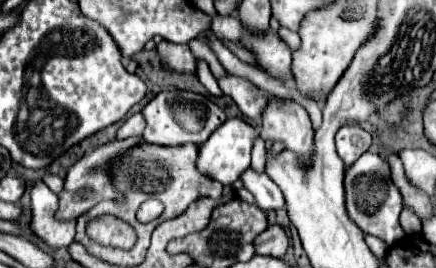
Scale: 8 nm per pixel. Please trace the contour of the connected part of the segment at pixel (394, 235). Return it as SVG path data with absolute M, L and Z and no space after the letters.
M365 153L359 157L351 169L345 173L345 203L347 203L347 213L355 221L355 225L369 235L375 235L383 239L389 247L393 247L397 241L405 239L405 233L399 225L399 213L403 209L401 193L391 181L389 173L389 163L381 159L375 153Z

